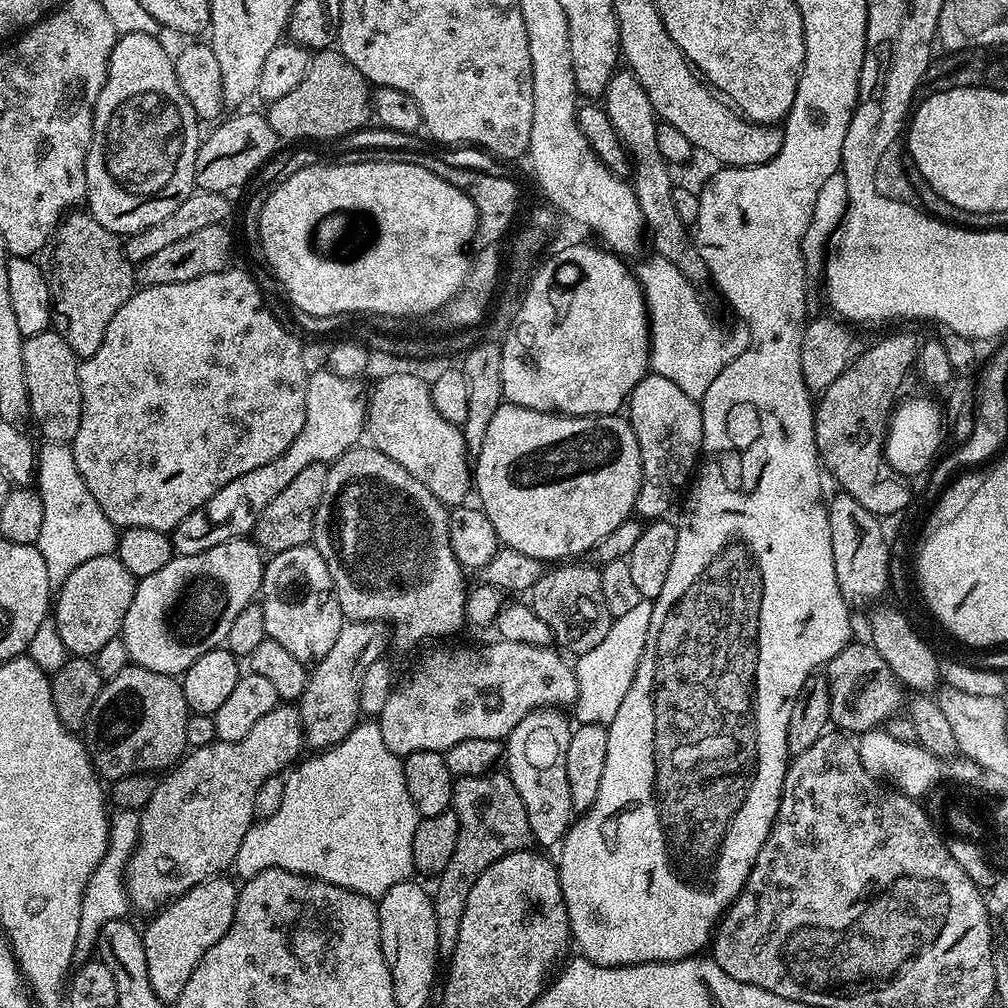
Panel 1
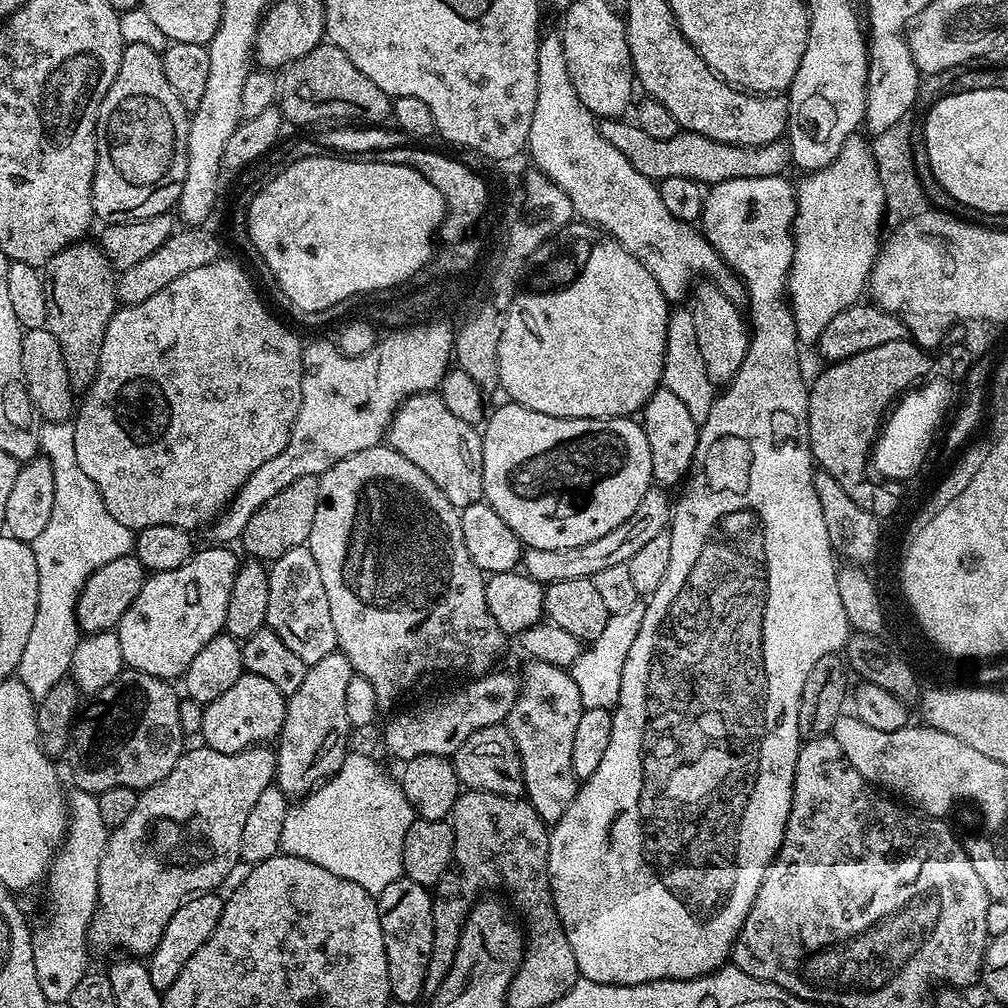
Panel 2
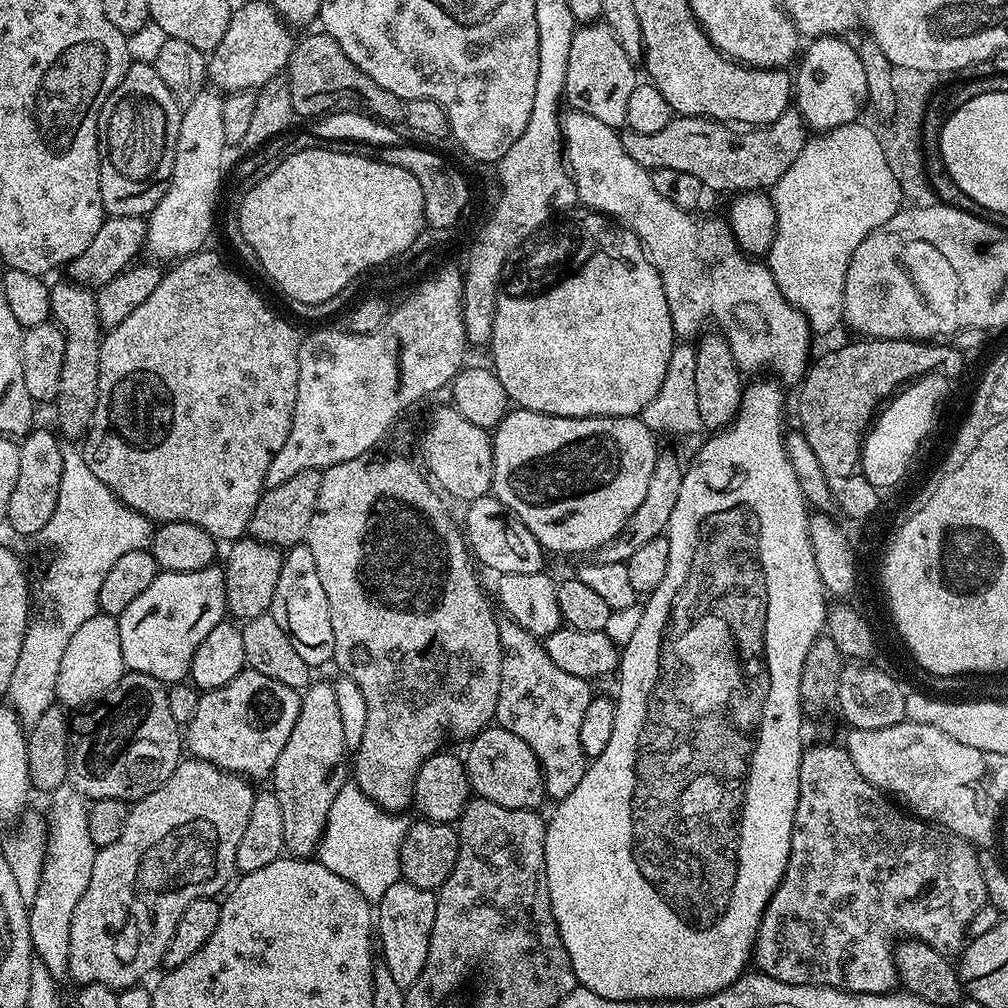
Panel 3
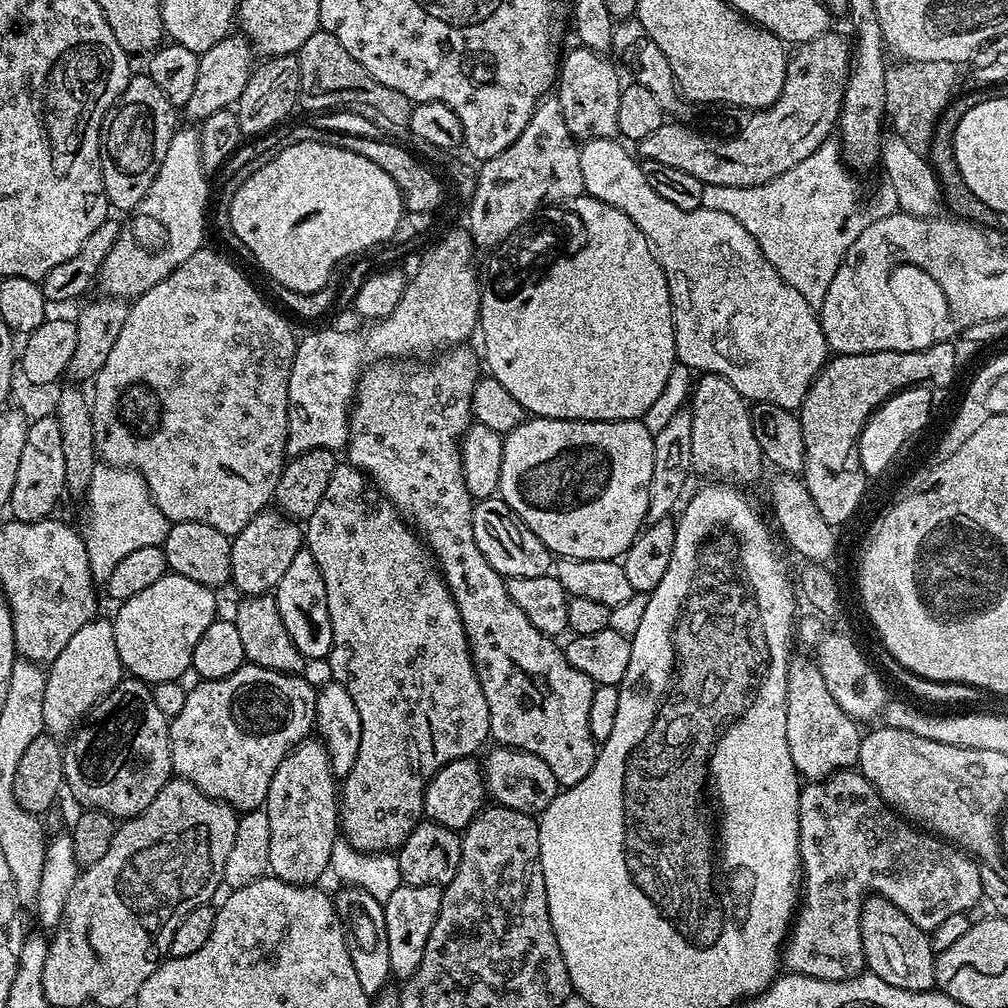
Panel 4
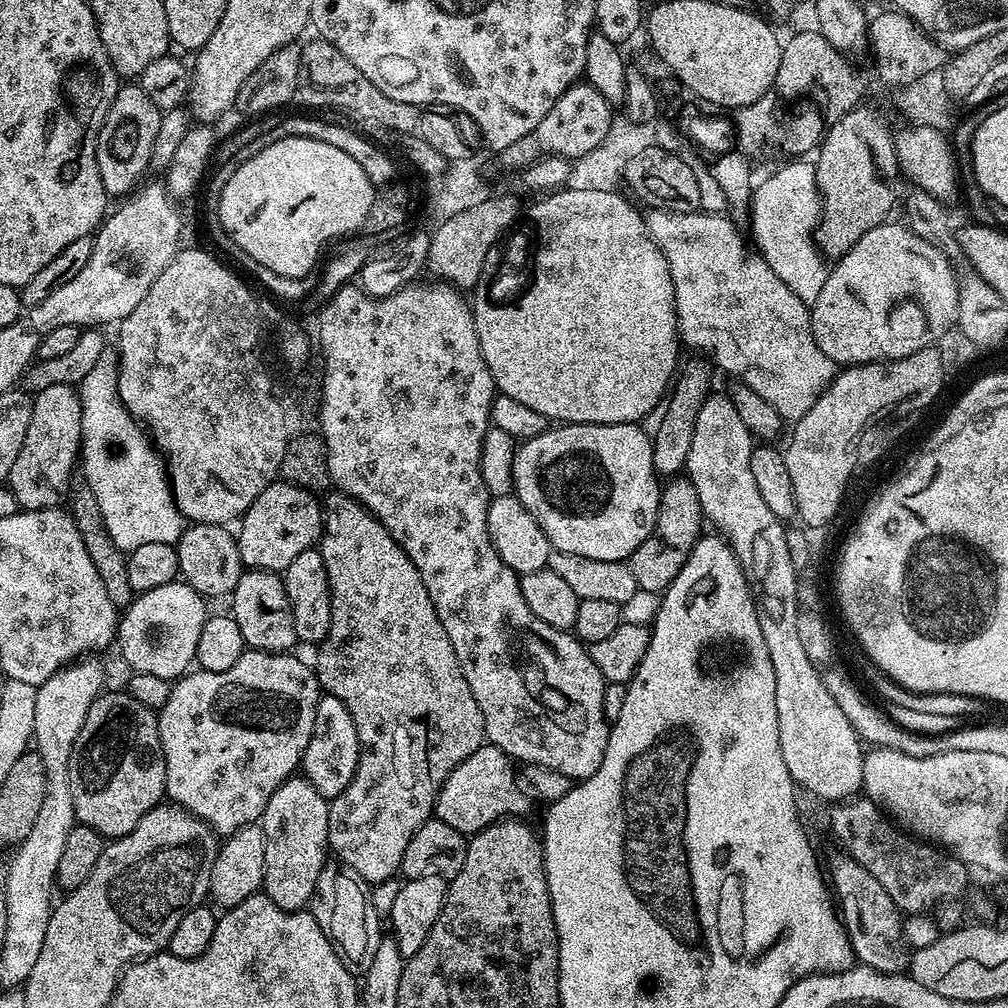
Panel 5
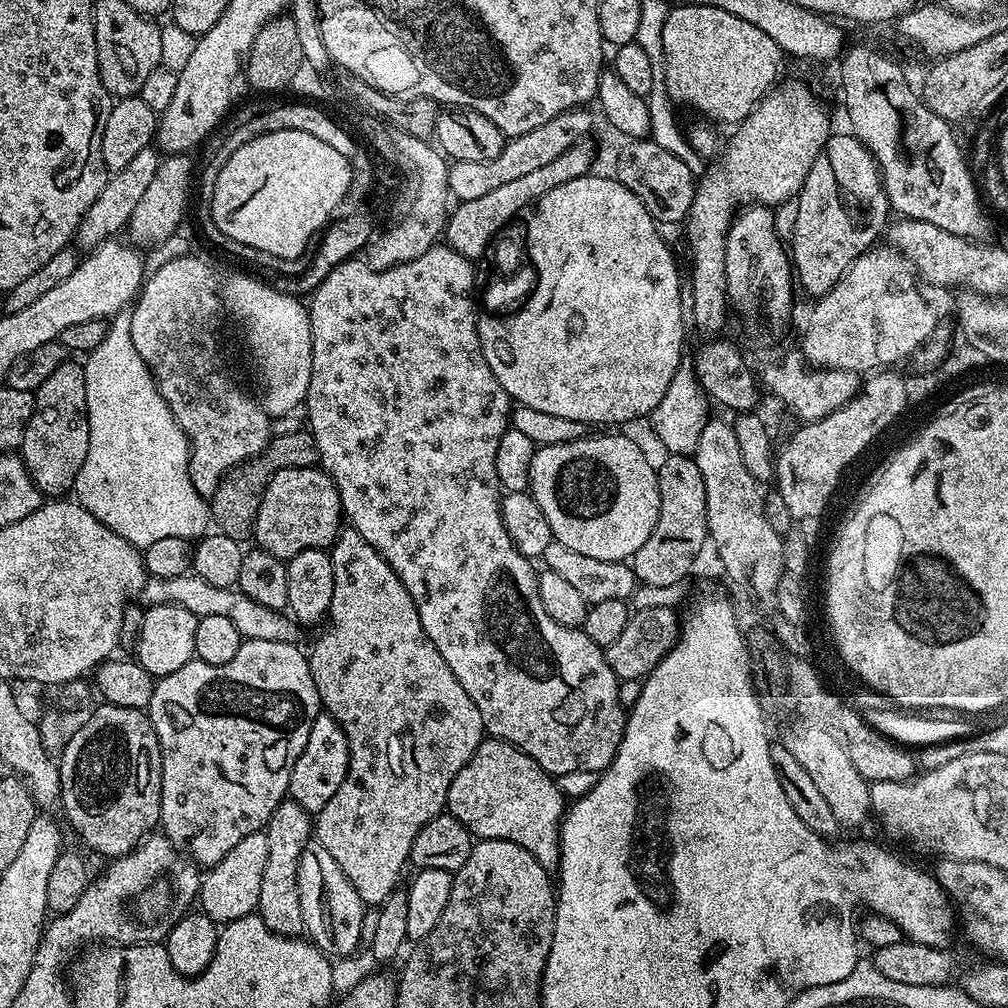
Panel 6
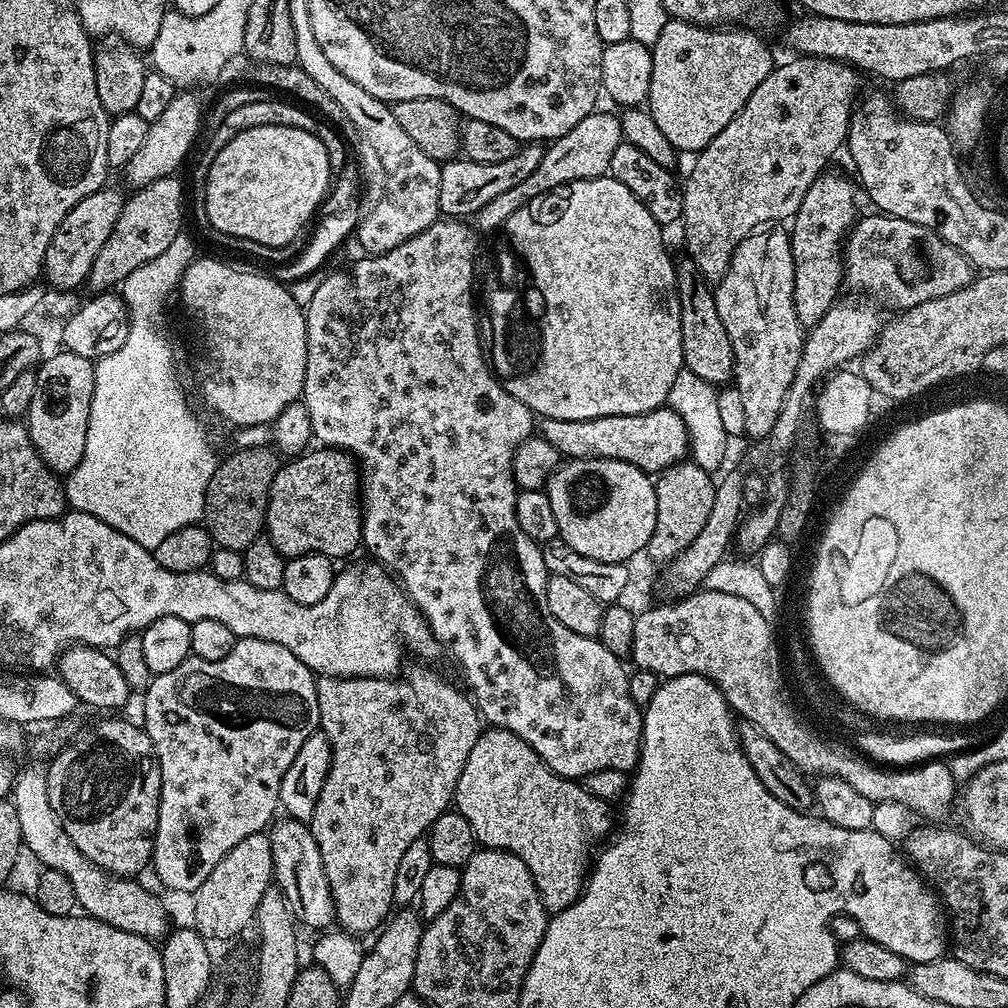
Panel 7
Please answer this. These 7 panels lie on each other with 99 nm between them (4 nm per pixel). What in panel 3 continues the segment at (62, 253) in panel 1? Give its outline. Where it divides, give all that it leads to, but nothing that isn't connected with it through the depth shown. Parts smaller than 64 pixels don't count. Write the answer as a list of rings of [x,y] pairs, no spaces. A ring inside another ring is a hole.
[[[75,283],[51,285],[52,290],[52,315],[56,327],[62,330],[66,338],[66,354],[62,358],[62,379],[58,382],[58,394],[54,401],[56,407],[56,420],[60,423],[58,432],[61,437],[69,436],[70,439],[79,441],[87,436],[88,428],[92,425],[94,410],[98,406],[98,374],[100,373],[100,341],[102,329],[100,317],[96,314],[96,293],[93,289],[77,286]]]

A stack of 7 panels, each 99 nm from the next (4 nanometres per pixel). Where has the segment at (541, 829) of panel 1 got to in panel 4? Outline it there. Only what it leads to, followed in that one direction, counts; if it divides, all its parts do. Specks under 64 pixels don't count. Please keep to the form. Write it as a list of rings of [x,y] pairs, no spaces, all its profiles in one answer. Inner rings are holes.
[[[468,346],[447,349],[417,372],[403,372],[396,362],[376,362],[365,367],[356,385],[354,403],[348,417],[347,463],[363,472],[379,488],[383,496],[414,525],[428,545],[450,594],[460,611],[468,635],[472,661],[490,706],[490,736],[497,745],[518,748],[542,758],[551,773],[564,788],[573,788],[596,761],[598,745],[590,734],[590,698],[596,685],[582,670],[574,670],[564,656],[564,649],[553,637],[542,634],[518,610],[510,598],[505,577],[499,576],[482,558],[482,550],[474,542],[472,529],[473,498],[464,485],[464,471],[460,457],[460,441],[473,423],[472,395],[482,375],[478,356]]]

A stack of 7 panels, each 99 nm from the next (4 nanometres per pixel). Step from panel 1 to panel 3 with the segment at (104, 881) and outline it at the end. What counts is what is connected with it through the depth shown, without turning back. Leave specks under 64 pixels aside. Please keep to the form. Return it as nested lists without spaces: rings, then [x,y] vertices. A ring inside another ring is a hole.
[[[65,782],[51,789],[48,800],[48,841],[42,862],[42,882],[38,882],[38,894],[28,908],[29,932],[35,959],[57,978],[68,975],[70,958],[70,922],[74,918],[74,906],[78,898],[86,894],[90,882],[90,870],[94,870],[94,858],[98,851],[90,842],[90,829],[86,826],[88,804],[74,785]]]

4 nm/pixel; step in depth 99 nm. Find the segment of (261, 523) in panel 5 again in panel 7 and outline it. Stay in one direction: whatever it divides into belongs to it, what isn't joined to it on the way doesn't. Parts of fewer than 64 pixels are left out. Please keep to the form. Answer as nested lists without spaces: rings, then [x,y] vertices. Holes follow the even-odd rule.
[[[338,448],[317,449],[289,459],[289,464],[281,463],[268,491],[266,538],[285,558],[307,552],[339,558],[350,555],[362,544],[358,465],[349,453]]]

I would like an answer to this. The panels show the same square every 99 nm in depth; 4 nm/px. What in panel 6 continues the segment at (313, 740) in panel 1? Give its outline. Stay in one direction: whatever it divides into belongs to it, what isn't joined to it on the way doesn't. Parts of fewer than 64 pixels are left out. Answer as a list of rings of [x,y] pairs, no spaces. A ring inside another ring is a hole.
[[[286,798],[274,810],[266,825],[270,854],[266,854],[266,870],[262,870],[262,894],[258,894],[258,914],[280,936],[299,937],[304,932],[302,922],[302,902],[298,898],[298,862],[314,836],[313,817],[302,806],[295,804],[291,798]]]

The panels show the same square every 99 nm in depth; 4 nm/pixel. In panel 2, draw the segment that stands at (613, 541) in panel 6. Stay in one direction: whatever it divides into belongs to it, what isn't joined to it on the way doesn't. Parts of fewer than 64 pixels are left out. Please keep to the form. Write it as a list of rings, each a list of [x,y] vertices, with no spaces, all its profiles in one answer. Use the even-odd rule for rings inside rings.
[[[504,402],[501,408],[491,409],[482,428],[484,500],[518,534],[521,545],[529,548],[566,550],[602,537],[634,514],[642,496],[654,484],[650,442],[646,442],[643,423],[634,421],[626,416],[609,416],[606,420],[554,418]]]

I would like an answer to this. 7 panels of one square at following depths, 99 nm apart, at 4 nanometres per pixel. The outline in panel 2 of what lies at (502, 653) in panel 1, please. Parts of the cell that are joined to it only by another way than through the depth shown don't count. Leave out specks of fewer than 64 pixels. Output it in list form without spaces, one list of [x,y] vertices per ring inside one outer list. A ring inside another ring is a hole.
[[[493,670],[467,681],[465,688],[457,690],[445,700],[432,700],[421,708],[400,712],[384,728],[384,744],[400,762],[418,758],[418,754],[438,754],[451,757],[462,742],[482,727],[503,725],[520,693],[520,684],[508,672]]]

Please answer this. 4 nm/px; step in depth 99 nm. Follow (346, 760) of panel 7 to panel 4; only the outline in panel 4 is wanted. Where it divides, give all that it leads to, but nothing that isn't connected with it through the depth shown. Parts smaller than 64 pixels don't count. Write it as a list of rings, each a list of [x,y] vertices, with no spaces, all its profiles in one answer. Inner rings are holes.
[[[347,462],[337,463],[334,478],[330,478],[326,494],[322,494],[322,502],[318,502],[314,514],[310,514],[306,522],[306,550],[314,554],[314,562],[318,562],[318,570],[322,570],[322,582],[326,582],[326,602],[330,606],[332,627],[332,649],[326,658],[326,665],[328,664],[329,670],[332,671],[331,679],[346,686],[350,698],[354,698],[358,719],[362,721],[362,742],[358,742],[358,758],[354,762],[354,770],[350,770],[350,774],[342,780],[342,795],[338,800],[338,828],[343,839],[362,852],[399,850],[406,838],[410,838],[410,830],[414,830],[414,826],[420,823],[424,816],[424,786],[430,777],[450,762],[460,760],[464,756],[475,757],[476,751],[490,740],[490,706],[486,706],[486,694],[482,694],[482,686],[478,682],[472,652],[468,648],[468,635],[458,606],[428,545],[417,535],[413,525],[388,501],[388,497],[383,496],[379,488],[363,472],[359,472]]]

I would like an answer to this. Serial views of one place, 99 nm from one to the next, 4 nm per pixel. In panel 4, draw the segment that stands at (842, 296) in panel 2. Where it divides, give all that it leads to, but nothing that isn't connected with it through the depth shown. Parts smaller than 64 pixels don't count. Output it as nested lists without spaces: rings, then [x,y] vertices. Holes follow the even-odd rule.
[[[829,138],[805,161],[762,186],[705,184],[700,205],[741,222],[779,276],[797,290],[808,305],[818,308],[849,246],[867,226],[899,209],[896,191],[889,182],[882,182],[864,199],[850,175],[839,143]]]

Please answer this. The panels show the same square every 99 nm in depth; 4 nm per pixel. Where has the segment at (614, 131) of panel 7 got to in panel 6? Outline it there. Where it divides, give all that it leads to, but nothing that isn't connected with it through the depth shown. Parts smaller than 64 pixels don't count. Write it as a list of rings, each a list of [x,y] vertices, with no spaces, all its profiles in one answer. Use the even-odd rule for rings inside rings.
[[[581,142],[570,146],[566,154],[558,154],[554,162],[549,162],[539,170],[526,174],[523,178],[517,178],[511,182],[505,182],[490,190],[490,194],[482,194],[482,198],[470,198],[459,201],[447,215],[446,243],[458,254],[462,254],[467,260],[476,262],[487,253],[488,243],[498,233],[513,223],[525,210],[532,207],[532,203],[542,194],[550,194],[554,186],[562,186],[562,182],[574,182],[574,178],[582,178],[592,171],[594,148],[588,142]]]

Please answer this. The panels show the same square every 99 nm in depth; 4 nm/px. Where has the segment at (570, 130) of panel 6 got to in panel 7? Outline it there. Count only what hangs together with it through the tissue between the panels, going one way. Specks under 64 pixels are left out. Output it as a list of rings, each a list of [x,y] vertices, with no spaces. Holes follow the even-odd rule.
[[[528,142],[514,154],[514,158],[506,158],[506,162],[474,162],[467,158],[445,160],[441,163],[441,182],[439,183],[438,206],[441,213],[448,218],[472,218],[486,202],[498,198],[505,190],[511,190],[523,182],[529,174],[534,174],[538,162],[542,162],[545,145],[540,142]]]

